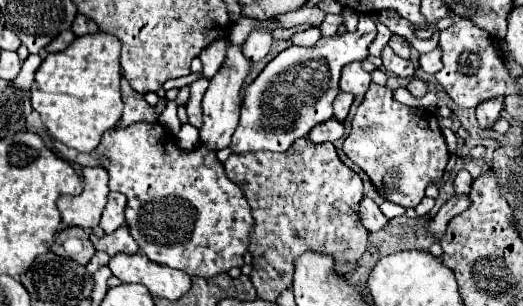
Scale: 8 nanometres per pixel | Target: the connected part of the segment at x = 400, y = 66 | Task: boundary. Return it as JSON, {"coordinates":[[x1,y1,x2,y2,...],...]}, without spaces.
{"coordinates":[[386,46,384,50,382,50,382,66,388,70,388,72,392,72,392,74,396,74,396,76,402,76,402,78,412,78,414,76,414,66,412,66,412,62,410,60,402,60,400,56,396,56,396,54,392,54,392,50,390,50,390,46]]}

